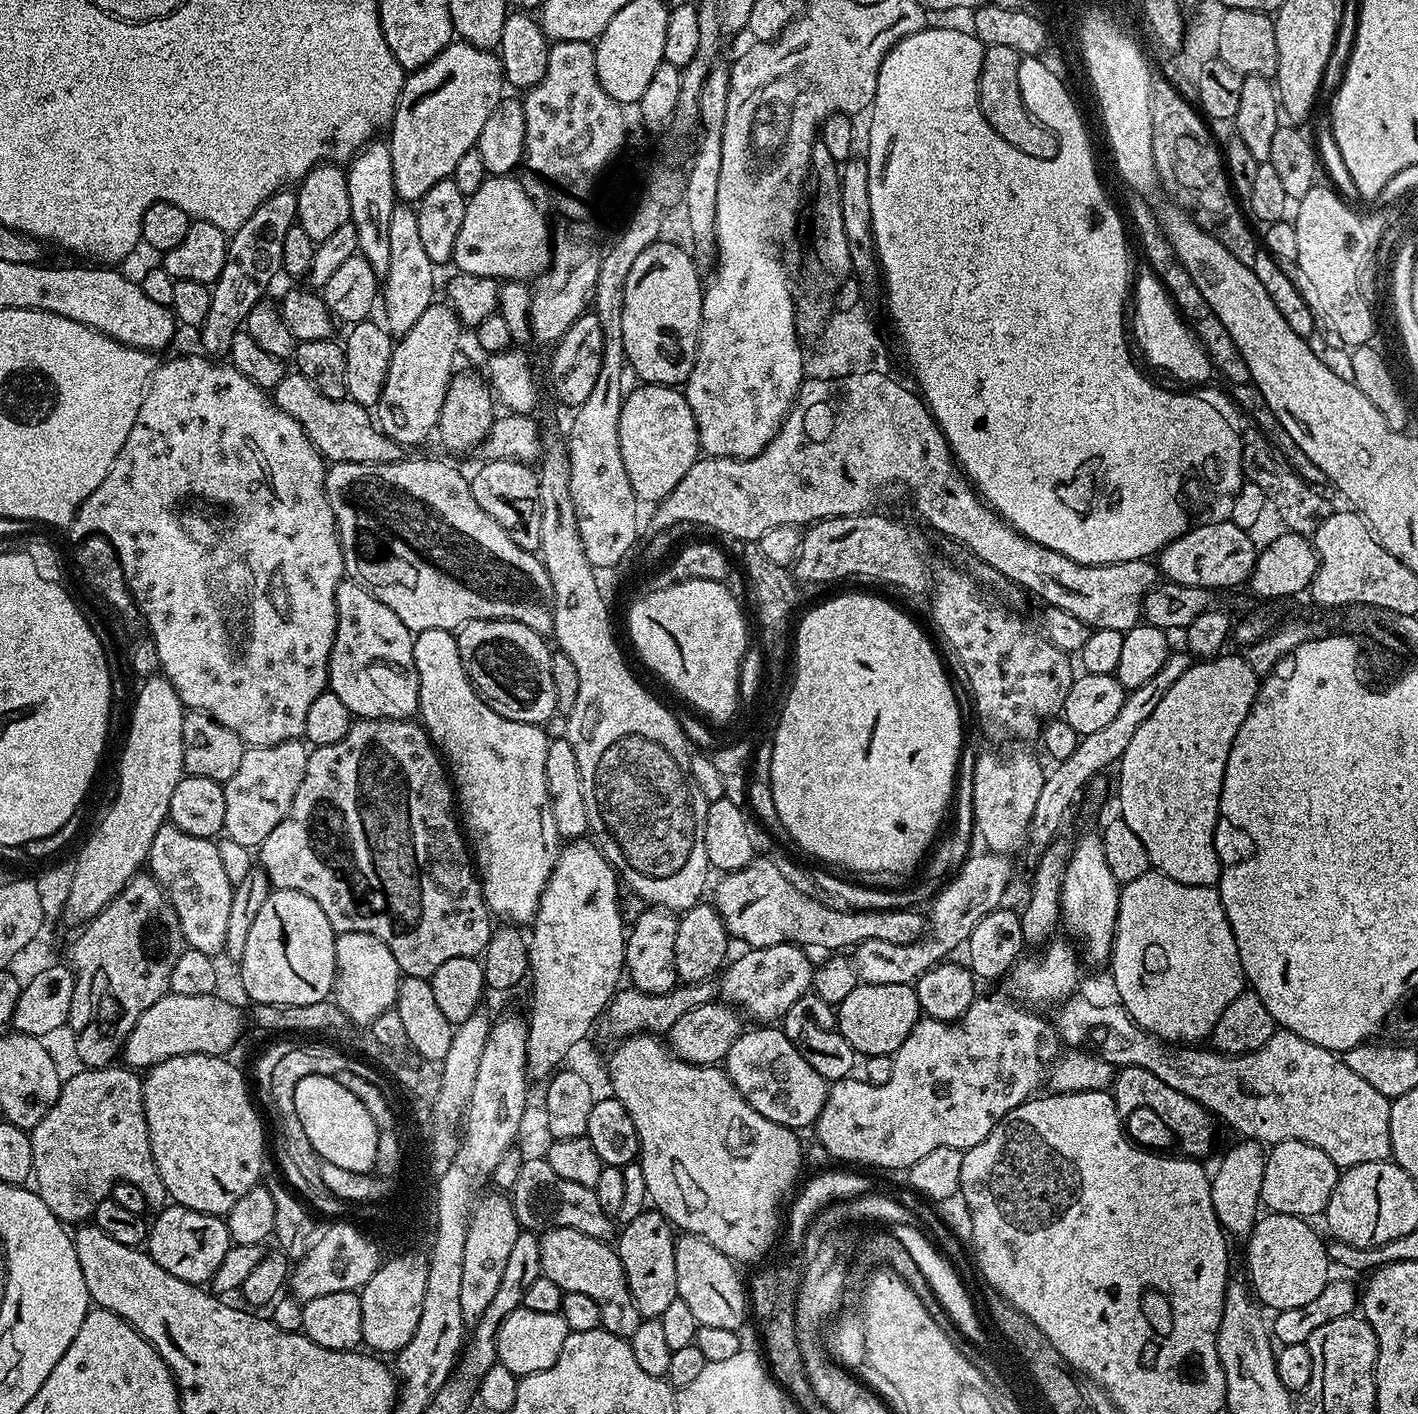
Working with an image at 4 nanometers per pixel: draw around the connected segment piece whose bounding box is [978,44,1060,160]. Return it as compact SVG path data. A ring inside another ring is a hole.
M987 45L984 50L979 74L979 108L987 124L1015 149L1039 160L1053 160L1060 149L1060 143L1047 127L1035 120L1022 102L1018 85L1018 66L1022 56L1010 46Z

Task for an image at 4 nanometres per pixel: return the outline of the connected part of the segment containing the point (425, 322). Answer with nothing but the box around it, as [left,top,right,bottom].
[374,302,460,446]

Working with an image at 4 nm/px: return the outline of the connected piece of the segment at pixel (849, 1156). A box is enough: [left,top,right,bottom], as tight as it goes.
[814,995,1062,1170]

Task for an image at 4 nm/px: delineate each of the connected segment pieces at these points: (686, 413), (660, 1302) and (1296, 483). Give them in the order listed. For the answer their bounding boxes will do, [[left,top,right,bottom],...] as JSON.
[[618,383,701,502],[614,1210,678,1318],[1240,430,1334,537]]

